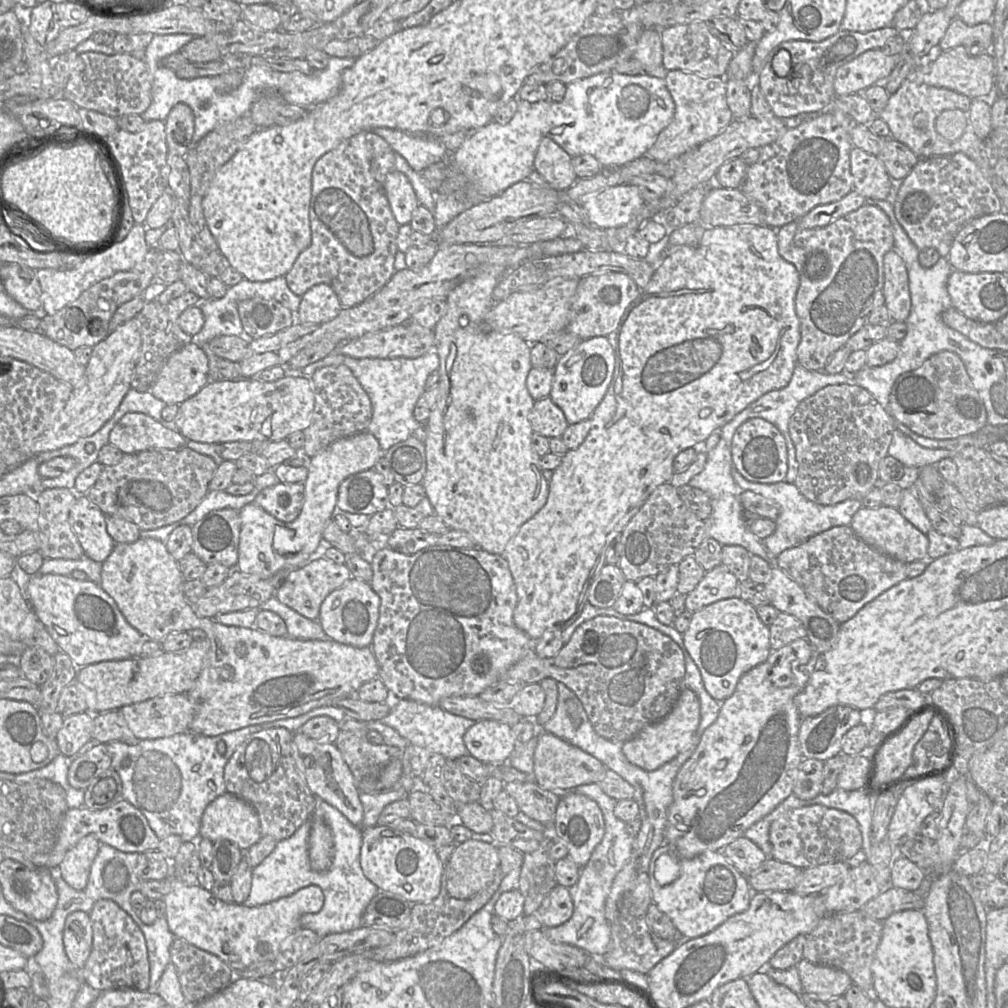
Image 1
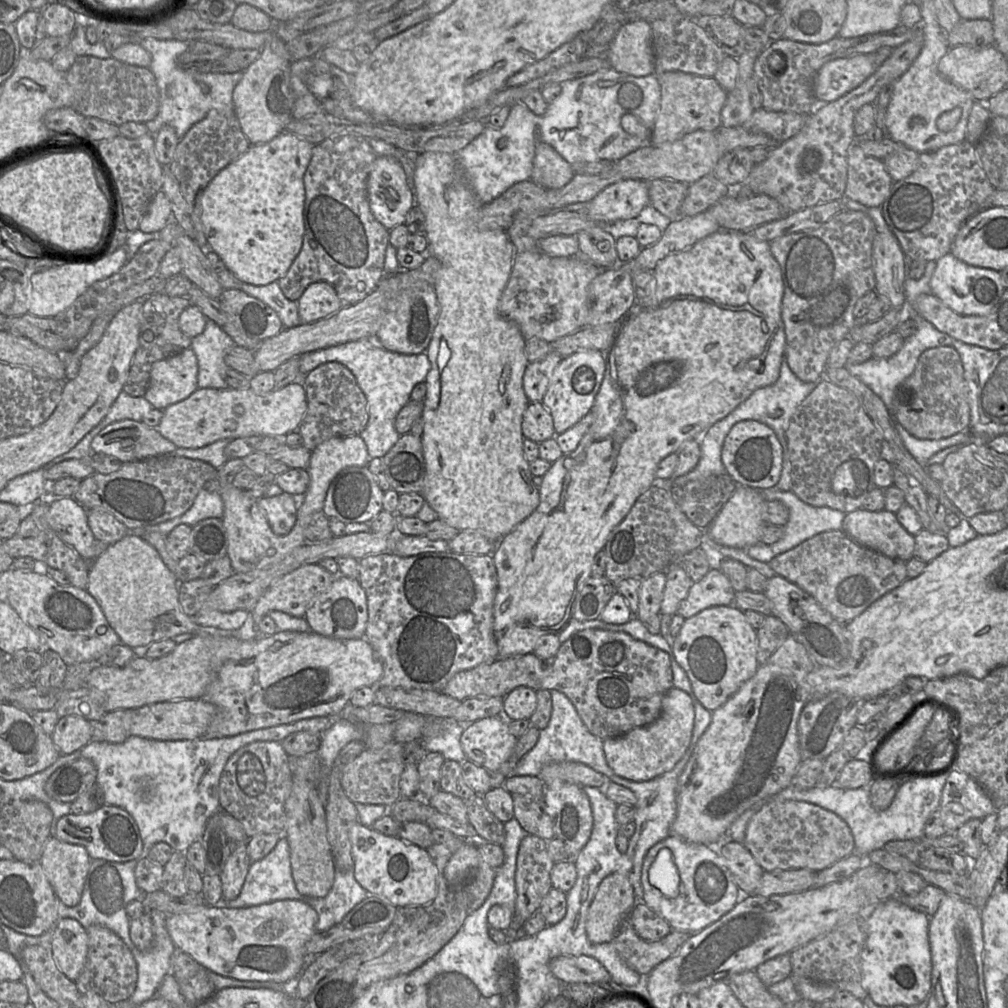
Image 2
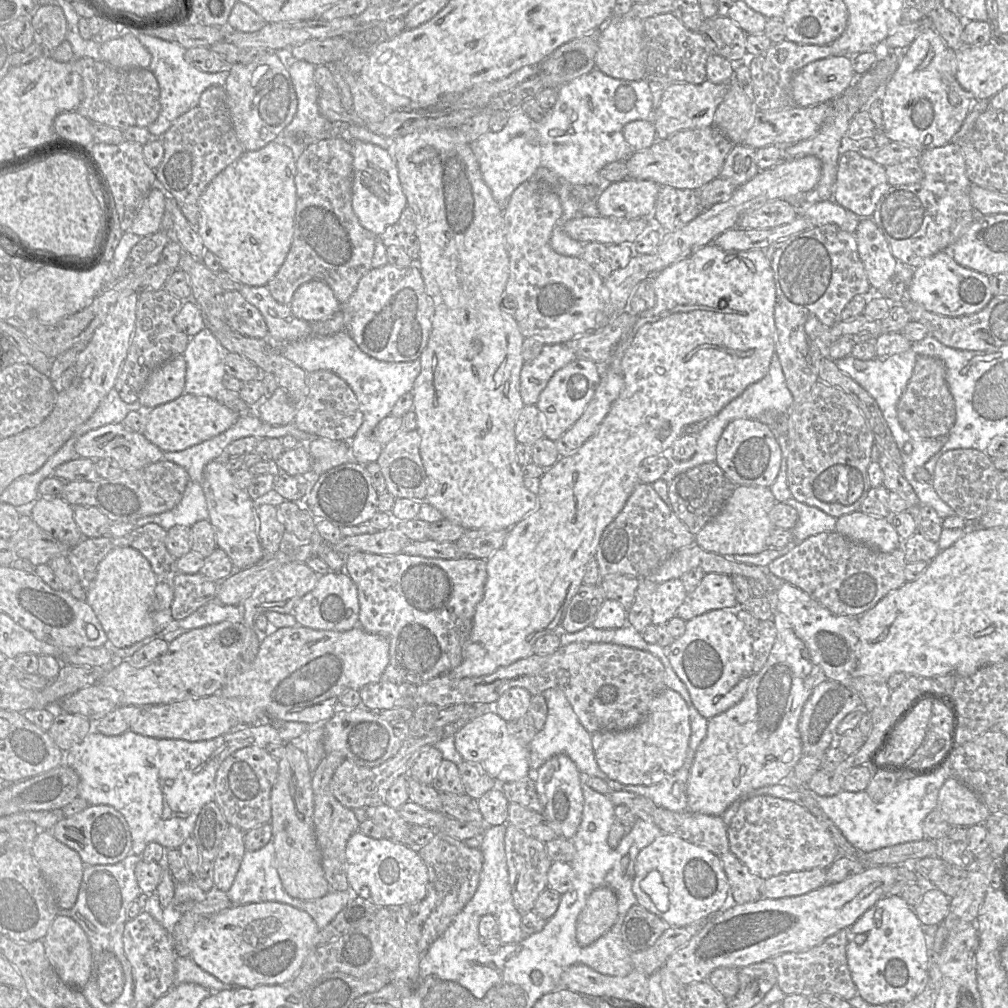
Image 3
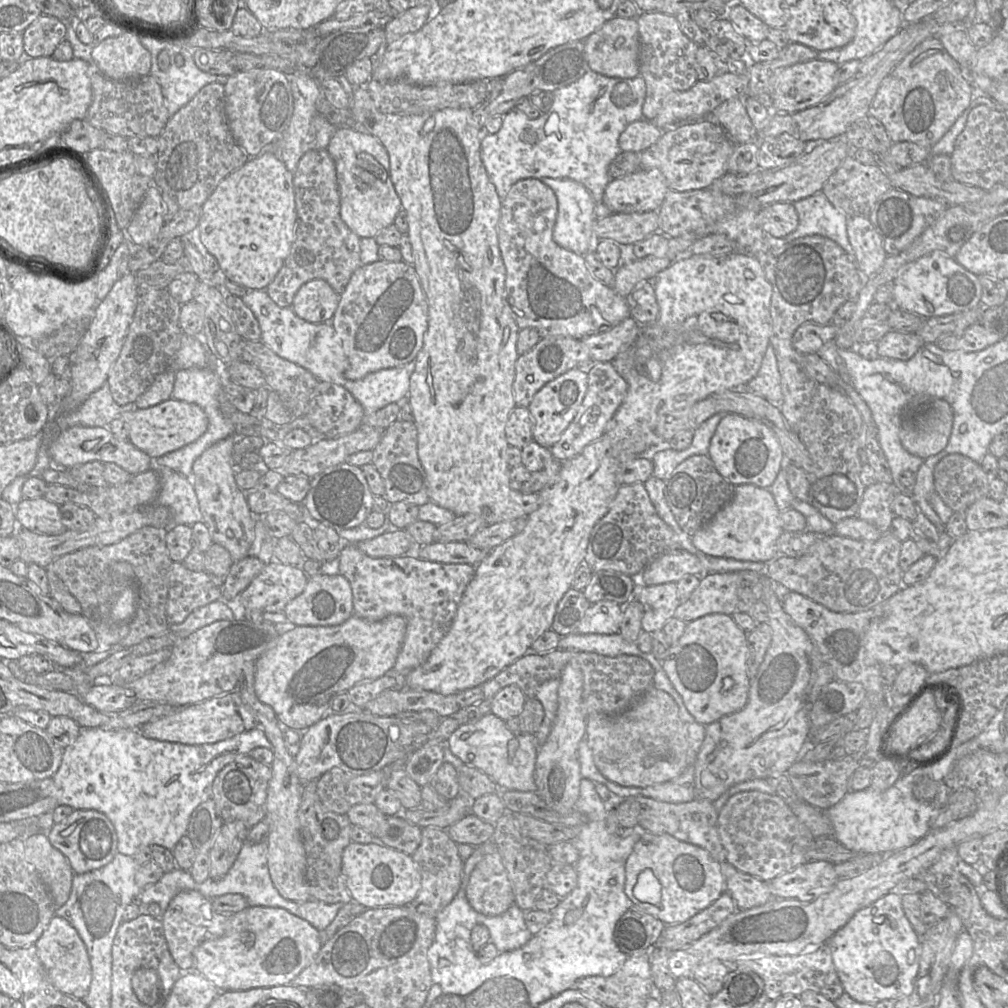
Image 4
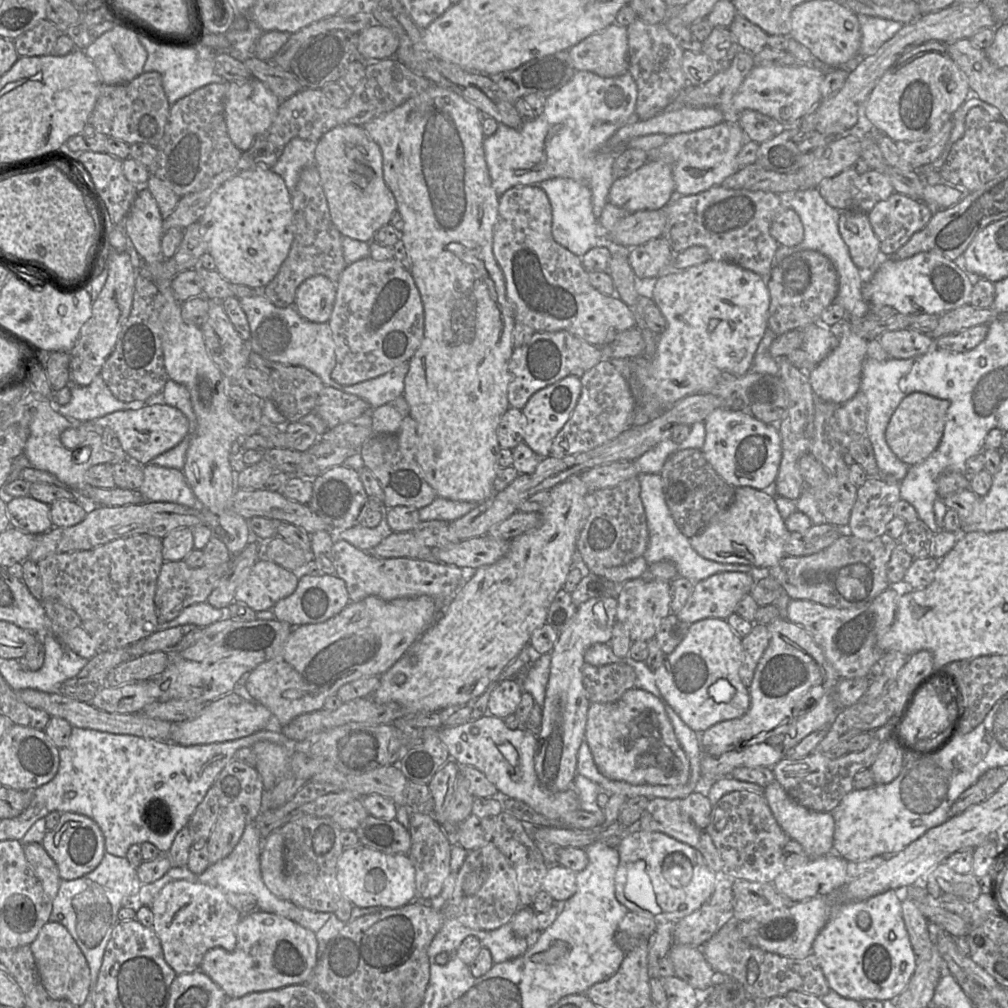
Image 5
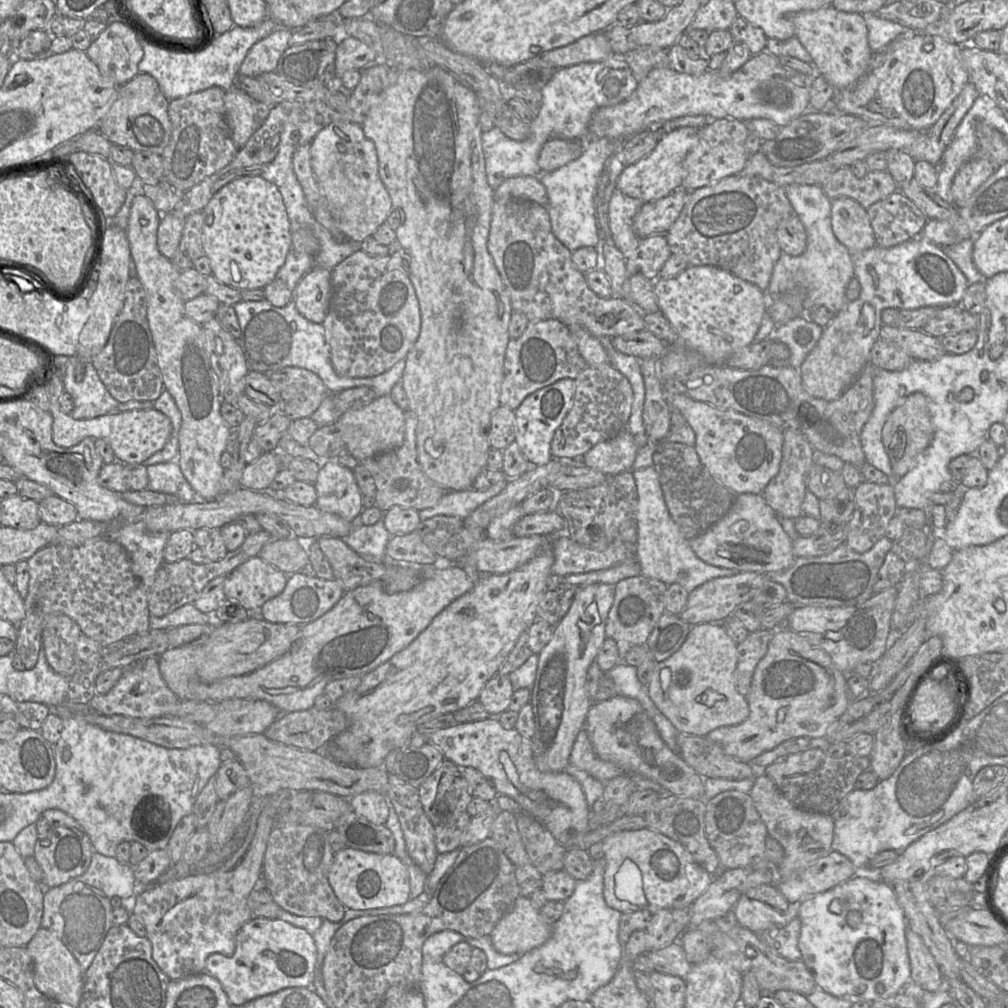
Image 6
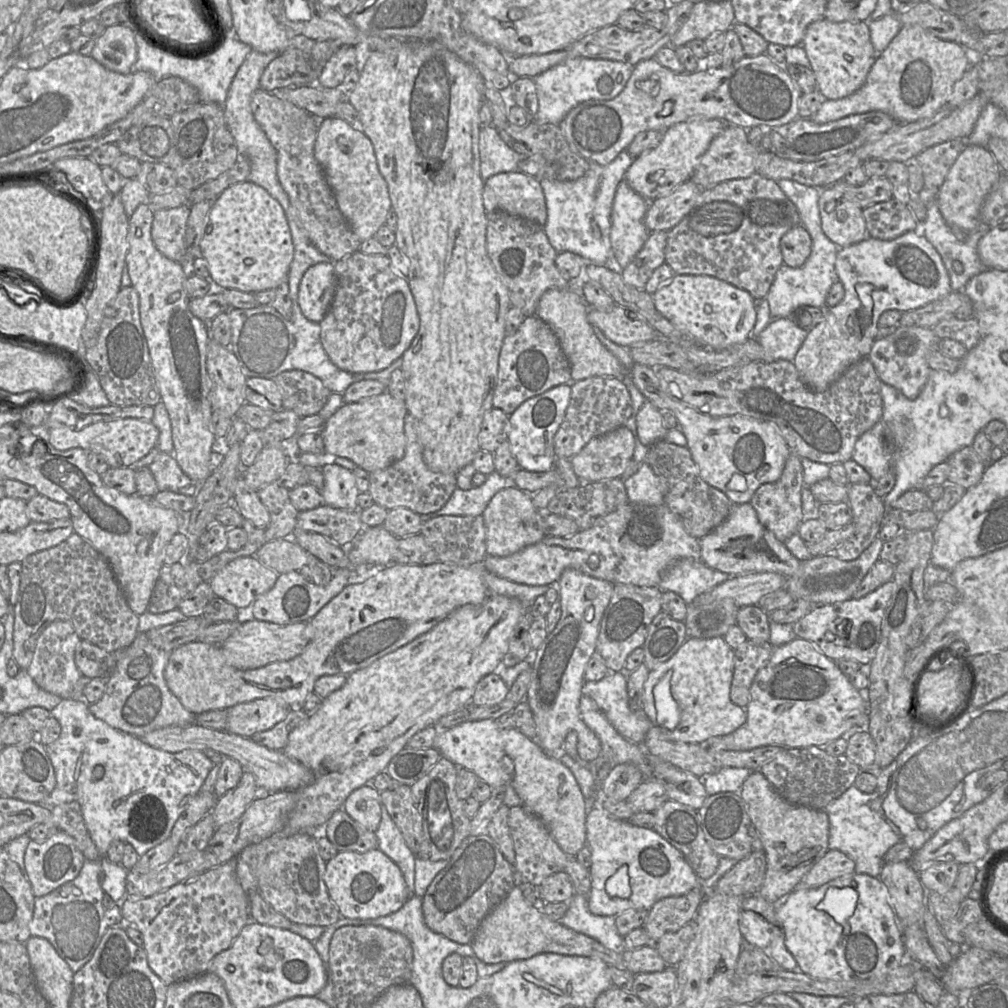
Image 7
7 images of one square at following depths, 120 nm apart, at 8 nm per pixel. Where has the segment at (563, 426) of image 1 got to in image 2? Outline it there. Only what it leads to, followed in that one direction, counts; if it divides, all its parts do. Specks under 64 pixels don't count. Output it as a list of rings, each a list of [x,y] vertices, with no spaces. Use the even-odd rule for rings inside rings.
[[[542,402],[529,403],[521,424],[524,438],[541,443],[554,438],[553,418]]]

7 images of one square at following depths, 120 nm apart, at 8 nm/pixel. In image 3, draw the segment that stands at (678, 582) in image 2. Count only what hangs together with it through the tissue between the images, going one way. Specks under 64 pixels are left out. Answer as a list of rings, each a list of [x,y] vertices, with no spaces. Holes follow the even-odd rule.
[[[672,579],[659,584],[651,598],[652,624],[655,626],[667,624],[670,619],[676,617],[676,611],[687,594],[681,579]]]

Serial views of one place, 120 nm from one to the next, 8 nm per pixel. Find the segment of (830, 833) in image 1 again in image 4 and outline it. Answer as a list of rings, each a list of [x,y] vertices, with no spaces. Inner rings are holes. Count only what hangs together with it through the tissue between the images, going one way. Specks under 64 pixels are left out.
[[[743,791],[731,796],[718,812],[717,824],[726,861],[765,882],[806,863],[806,851],[814,840],[783,798],[760,791]]]

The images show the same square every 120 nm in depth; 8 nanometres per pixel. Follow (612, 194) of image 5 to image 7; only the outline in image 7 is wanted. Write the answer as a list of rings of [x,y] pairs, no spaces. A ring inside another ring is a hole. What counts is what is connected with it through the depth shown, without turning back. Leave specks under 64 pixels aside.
[[[695,118],[674,124],[665,130],[660,143],[636,157],[628,168],[624,179],[628,185],[648,201],[671,193],[693,174],[700,158],[711,141],[727,124],[719,119]]]

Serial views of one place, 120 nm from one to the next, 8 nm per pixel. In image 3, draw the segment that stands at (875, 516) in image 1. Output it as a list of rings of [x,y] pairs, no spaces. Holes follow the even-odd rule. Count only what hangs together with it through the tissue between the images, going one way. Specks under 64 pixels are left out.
[[[860,511],[837,518],[835,531],[885,553],[902,547],[904,542],[891,525],[889,517],[869,516]]]

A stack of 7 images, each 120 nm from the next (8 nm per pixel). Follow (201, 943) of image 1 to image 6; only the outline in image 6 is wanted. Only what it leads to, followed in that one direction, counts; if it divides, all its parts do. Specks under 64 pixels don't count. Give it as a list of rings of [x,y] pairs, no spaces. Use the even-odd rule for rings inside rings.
[[[252,917],[238,931],[233,955],[209,955],[205,972],[219,981],[231,1006],[237,1007],[286,988],[311,987],[316,959],[313,936],[304,929],[280,919]]]

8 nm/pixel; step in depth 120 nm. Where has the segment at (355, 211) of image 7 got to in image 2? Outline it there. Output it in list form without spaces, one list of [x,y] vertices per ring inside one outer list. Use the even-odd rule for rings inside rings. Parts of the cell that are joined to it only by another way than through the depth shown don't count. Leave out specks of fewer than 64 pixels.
[[[377,156],[367,179],[367,194],[371,212],[388,230],[404,224],[406,215],[415,205],[412,186],[409,185],[404,168],[390,156]]]

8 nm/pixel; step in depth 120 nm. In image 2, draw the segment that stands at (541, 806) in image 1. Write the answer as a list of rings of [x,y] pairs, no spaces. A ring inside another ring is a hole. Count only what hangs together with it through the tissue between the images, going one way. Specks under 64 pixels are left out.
[[[511,794],[514,806],[514,817],[521,827],[530,835],[546,841],[554,838],[553,821],[546,811],[542,800],[529,796]]]

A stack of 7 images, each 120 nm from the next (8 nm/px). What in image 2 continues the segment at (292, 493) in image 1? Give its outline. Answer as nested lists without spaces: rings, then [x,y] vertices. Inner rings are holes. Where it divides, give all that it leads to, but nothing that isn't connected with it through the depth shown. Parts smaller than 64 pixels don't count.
[[[283,492],[274,497],[261,497],[257,499],[257,505],[276,535],[287,535],[296,523],[297,508],[291,494]]]

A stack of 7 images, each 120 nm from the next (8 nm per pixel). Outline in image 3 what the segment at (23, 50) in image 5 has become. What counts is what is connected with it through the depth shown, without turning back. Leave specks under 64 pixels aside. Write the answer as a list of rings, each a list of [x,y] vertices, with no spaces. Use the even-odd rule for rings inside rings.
[[[52,3],[36,7],[31,18],[33,42],[51,53],[66,37],[67,21],[61,7]]]

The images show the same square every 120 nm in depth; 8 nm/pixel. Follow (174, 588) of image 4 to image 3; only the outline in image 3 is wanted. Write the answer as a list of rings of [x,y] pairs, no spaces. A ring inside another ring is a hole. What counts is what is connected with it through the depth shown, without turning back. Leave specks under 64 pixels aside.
[[[178,572],[174,579],[174,599],[171,615],[181,621],[198,608],[216,599],[218,583],[202,574],[183,574]]]

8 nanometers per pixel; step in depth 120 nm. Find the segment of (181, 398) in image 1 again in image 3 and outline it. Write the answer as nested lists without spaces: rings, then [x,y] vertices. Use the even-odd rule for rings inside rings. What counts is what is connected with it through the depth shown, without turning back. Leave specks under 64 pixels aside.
[[[179,355],[151,372],[138,401],[144,410],[150,410],[175,400],[185,393],[185,380],[186,361]]]

